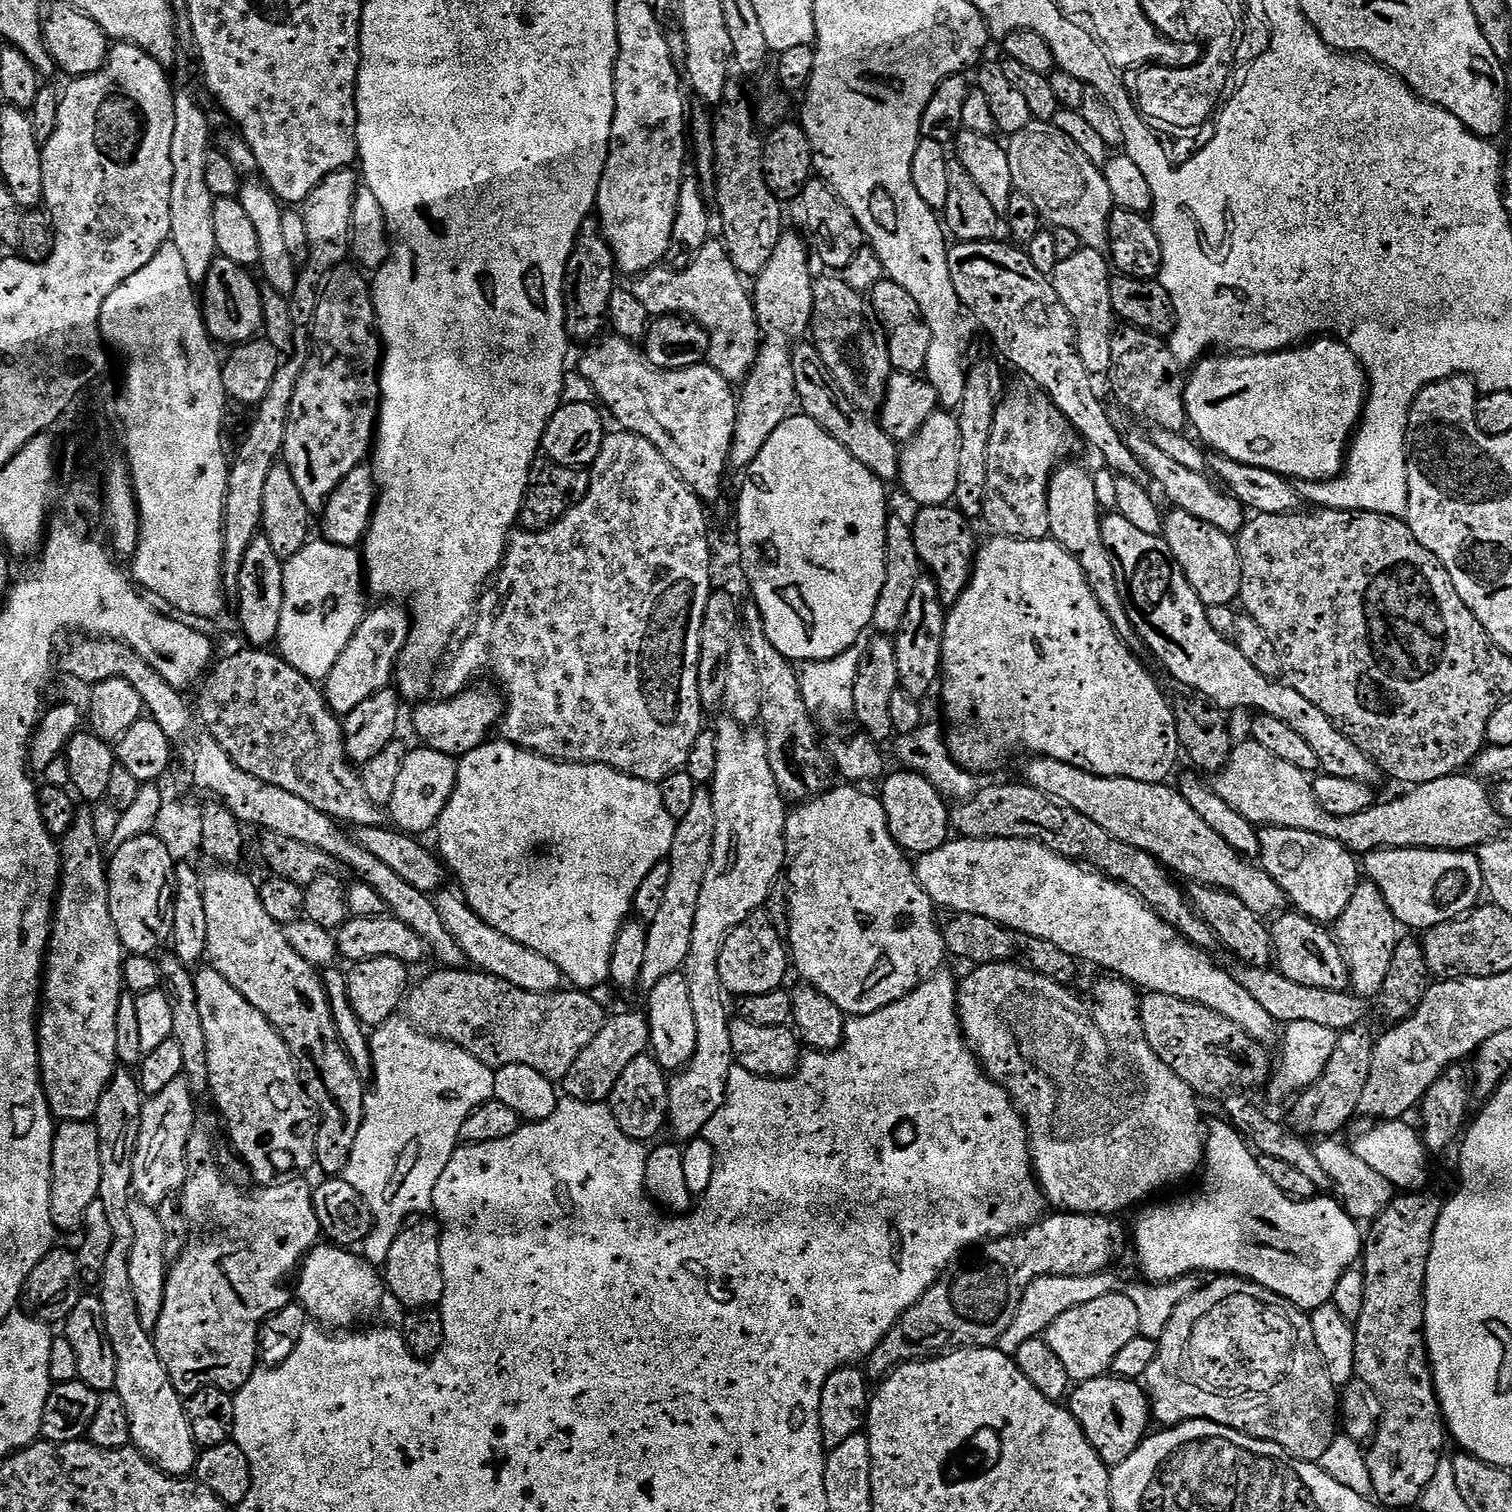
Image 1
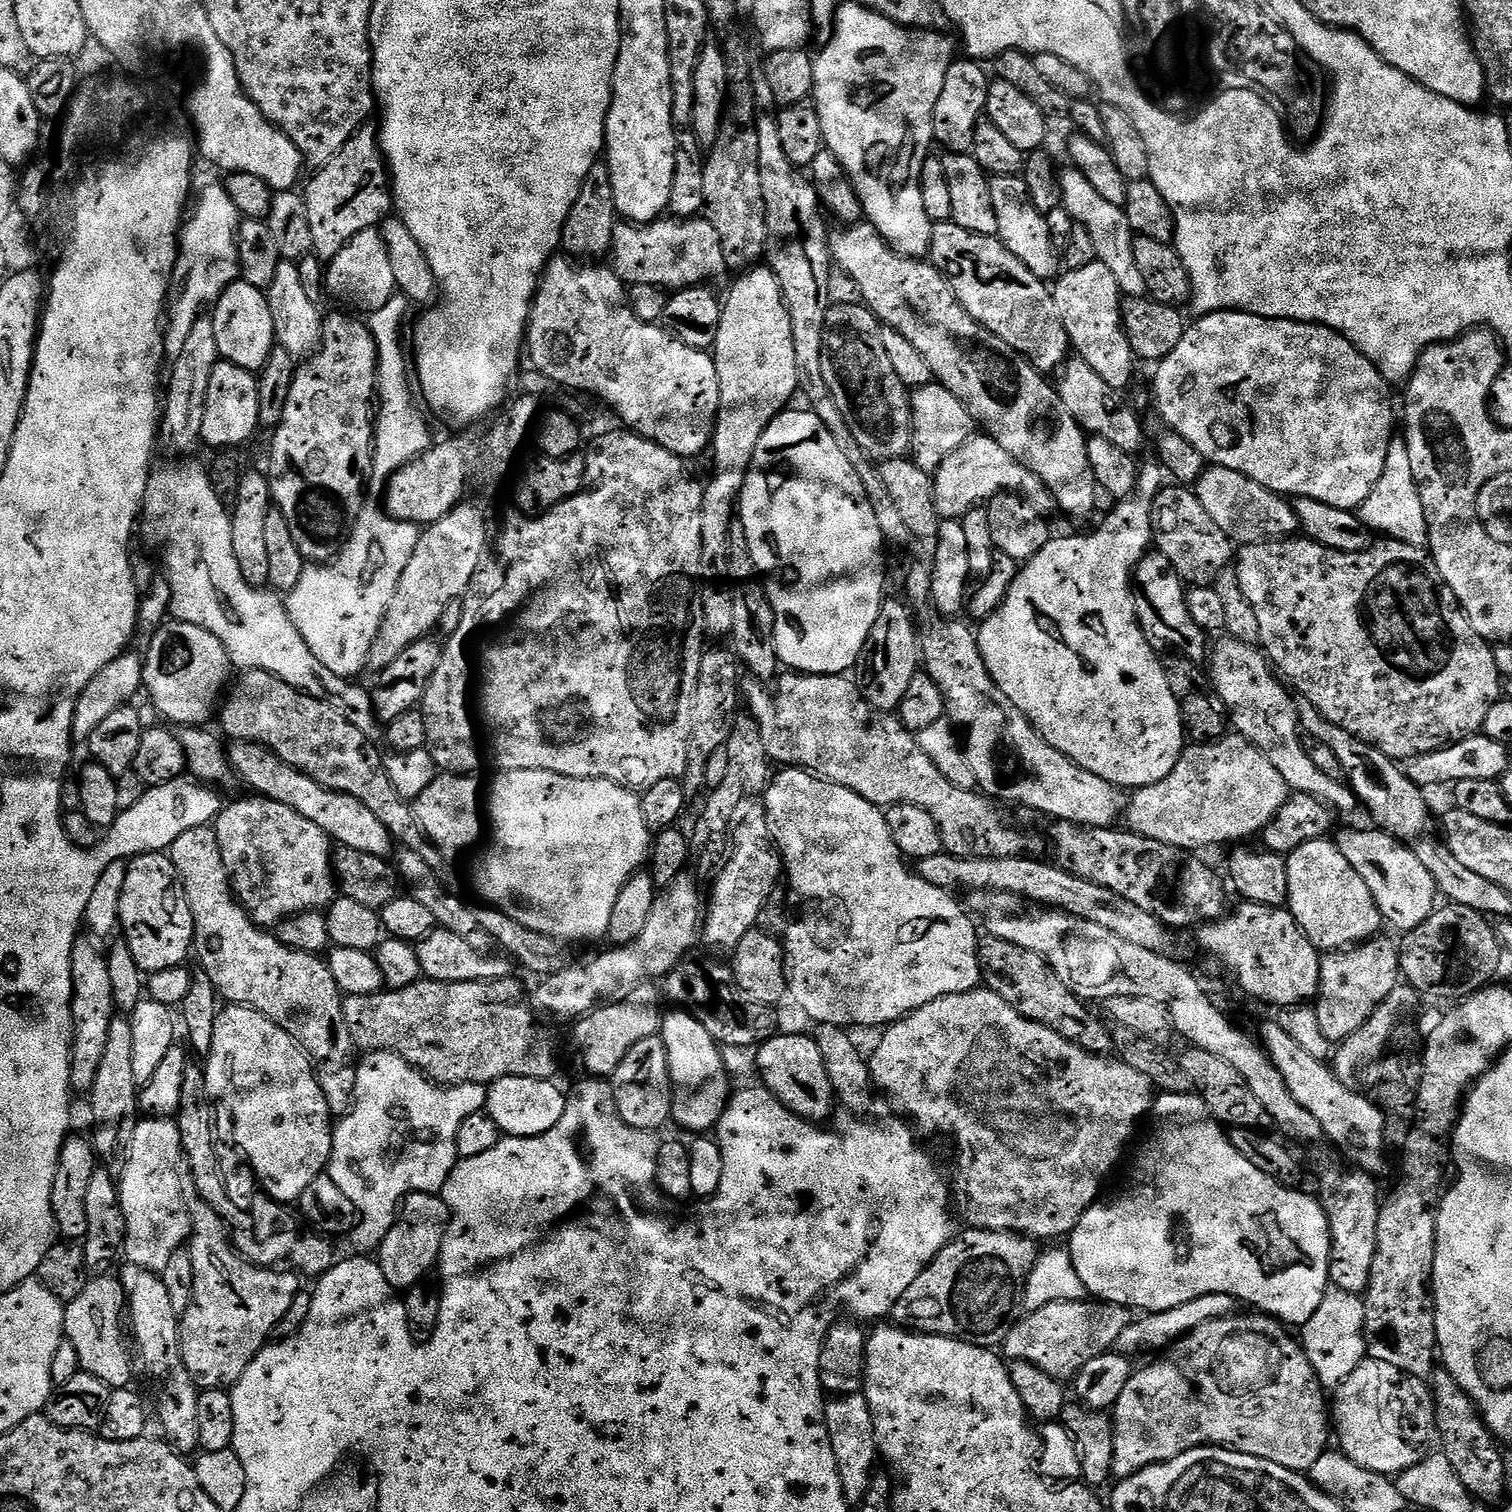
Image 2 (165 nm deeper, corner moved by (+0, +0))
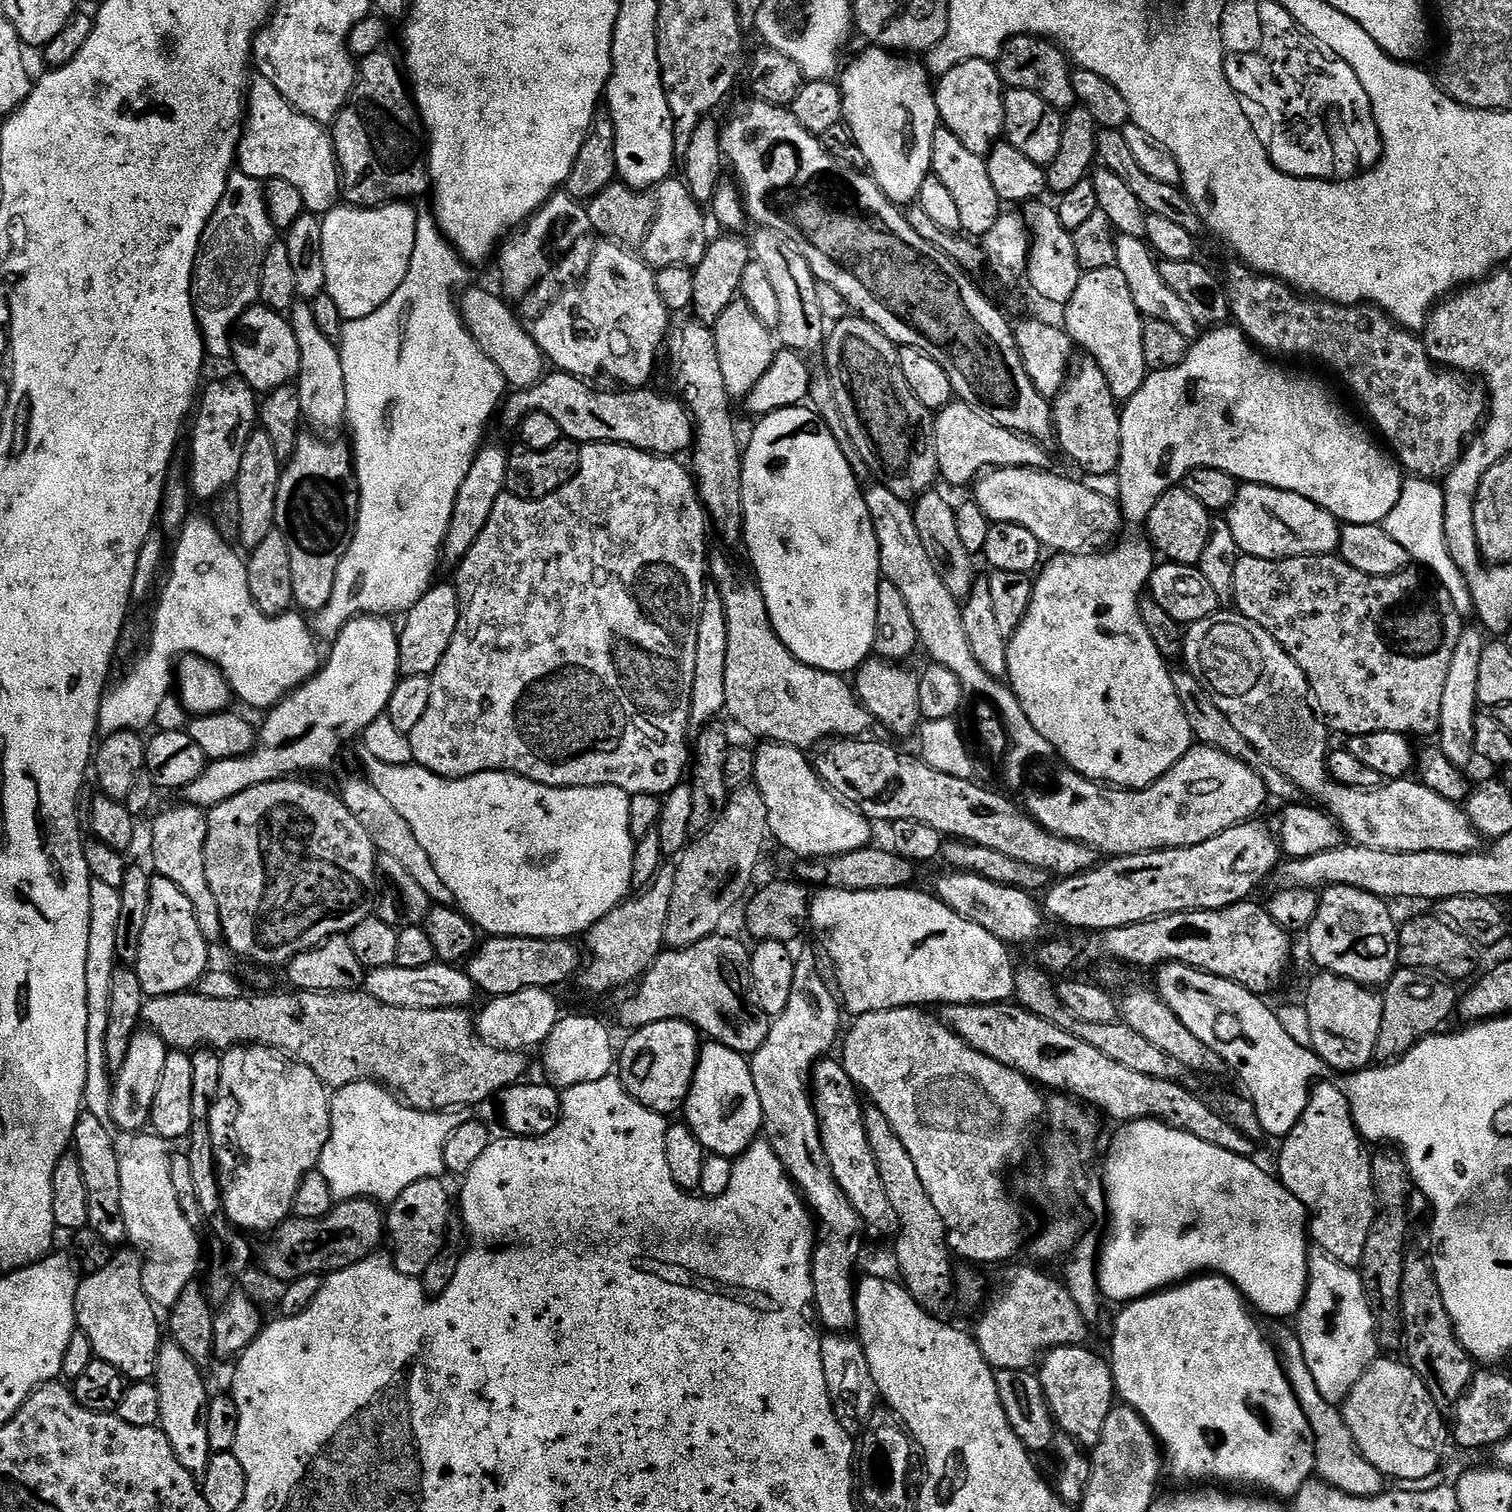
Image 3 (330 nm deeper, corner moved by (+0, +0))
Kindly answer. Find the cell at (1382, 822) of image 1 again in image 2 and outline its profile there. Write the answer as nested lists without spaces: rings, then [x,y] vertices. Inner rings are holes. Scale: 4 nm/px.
[[[1224,734],[1211,742],[1196,742],[1185,747],[1184,753],[1176,757],[1174,770],[1170,770],[1166,778],[1157,784],[1135,789],[1131,793],[1132,801],[1126,804],[1127,827],[1139,836],[1189,850],[1208,848],[1211,844],[1231,845],[1233,842],[1247,841],[1244,839],[1255,832],[1256,835],[1263,833],[1264,827],[1276,816],[1276,811],[1287,802],[1290,789],[1263,751],[1246,737],[1231,735]]]

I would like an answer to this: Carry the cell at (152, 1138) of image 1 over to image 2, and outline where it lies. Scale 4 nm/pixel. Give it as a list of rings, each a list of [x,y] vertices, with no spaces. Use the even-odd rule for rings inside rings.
[[[140,1118],[137,1119],[136,1129],[130,1138],[130,1146],[128,1147],[128,1154],[124,1157],[124,1168],[118,1173],[118,1184],[120,1189],[120,1209],[124,1215],[124,1247],[122,1249],[123,1255],[128,1256],[128,1260],[132,1264],[137,1264],[137,1269],[161,1273],[164,1271],[166,1262],[170,1262],[170,1254],[174,1254],[174,1250],[185,1247],[189,1243],[192,1235],[192,1215],[185,1210],[184,1203],[184,1188],[176,1181],[176,1156],[180,1151],[180,1135],[178,1134],[178,1126],[175,1119],[172,1118]]]

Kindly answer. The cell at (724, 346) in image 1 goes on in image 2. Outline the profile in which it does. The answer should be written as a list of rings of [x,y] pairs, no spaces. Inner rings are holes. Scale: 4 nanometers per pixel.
[[[661,218],[651,224],[617,223],[610,264],[626,286],[649,284],[665,290],[695,288],[726,272],[718,230],[706,218]]]

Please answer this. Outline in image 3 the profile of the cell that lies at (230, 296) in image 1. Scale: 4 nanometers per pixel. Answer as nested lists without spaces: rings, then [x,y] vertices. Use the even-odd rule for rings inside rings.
[[[253,306],[241,317],[238,335],[232,346],[231,363],[236,364],[239,379],[245,380],[257,394],[267,394],[275,388],[291,385],[299,374],[299,350],[296,341],[288,336],[289,325],[280,318],[266,322],[267,309]]]

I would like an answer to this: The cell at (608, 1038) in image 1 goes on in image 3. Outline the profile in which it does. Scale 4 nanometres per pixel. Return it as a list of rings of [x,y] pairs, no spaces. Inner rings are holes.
[[[672,866],[661,867],[660,871],[652,877],[645,892],[629,895],[621,900],[610,914],[606,914],[593,928],[586,933],[588,939],[588,952],[592,955],[592,961],[583,965],[579,973],[578,981],[588,992],[612,992],[615,988],[624,988],[635,985],[643,977],[645,972],[652,969],[654,961],[665,951],[664,931],[666,920],[670,918],[670,898],[674,898],[674,882],[676,881],[676,869]]]

